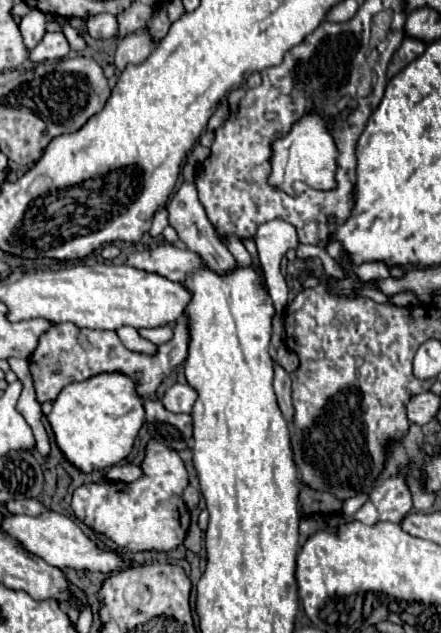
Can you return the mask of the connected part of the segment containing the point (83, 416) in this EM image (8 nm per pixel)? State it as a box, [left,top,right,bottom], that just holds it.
[48,372,144,472]

